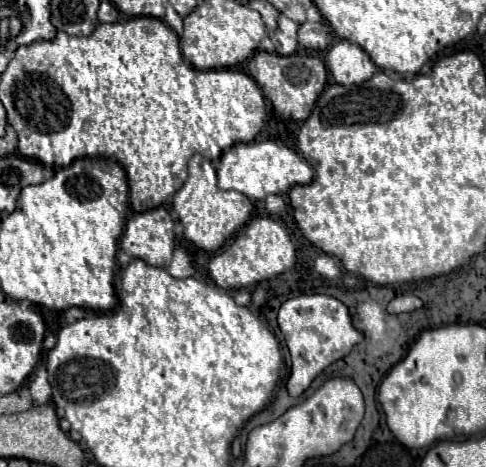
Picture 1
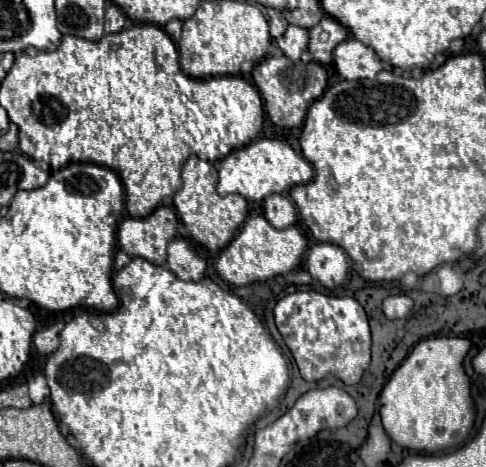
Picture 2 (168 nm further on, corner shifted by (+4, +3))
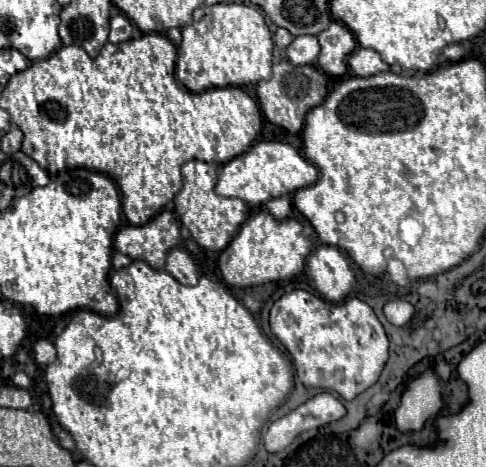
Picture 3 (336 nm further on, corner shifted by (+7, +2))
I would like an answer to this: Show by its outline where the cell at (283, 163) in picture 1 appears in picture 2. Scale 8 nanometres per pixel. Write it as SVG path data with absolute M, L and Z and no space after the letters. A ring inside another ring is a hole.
M263 138L231 152L227 158L221 160L217 192L221 196L241 194L251 202L261 202L269 194L289 192L293 186L305 184L311 178L313 178L313 166L301 153L297 153L283 140Z

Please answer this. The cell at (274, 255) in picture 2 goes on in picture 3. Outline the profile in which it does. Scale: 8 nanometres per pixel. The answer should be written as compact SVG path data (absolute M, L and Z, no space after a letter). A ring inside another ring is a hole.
M260 211L240 227L232 243L220 253L218 267L228 285L252 287L298 275L310 249L312 243L302 235L302 225L296 219L276 221L268 211Z

